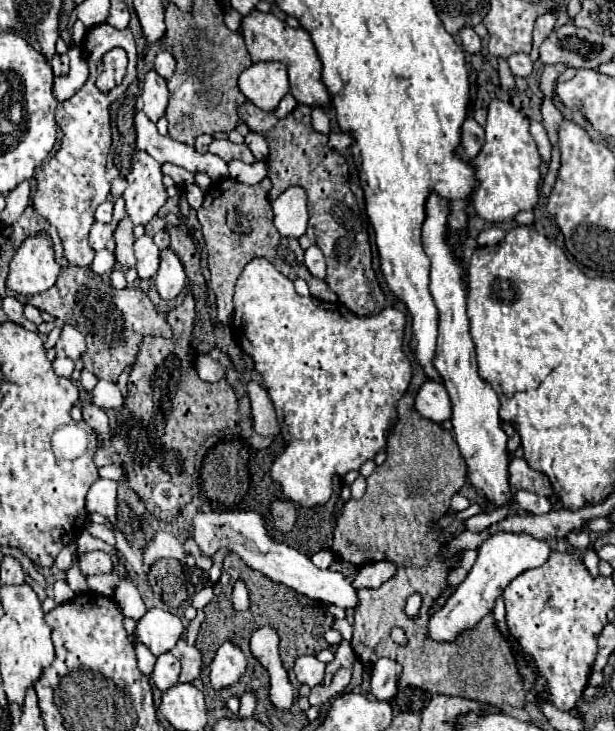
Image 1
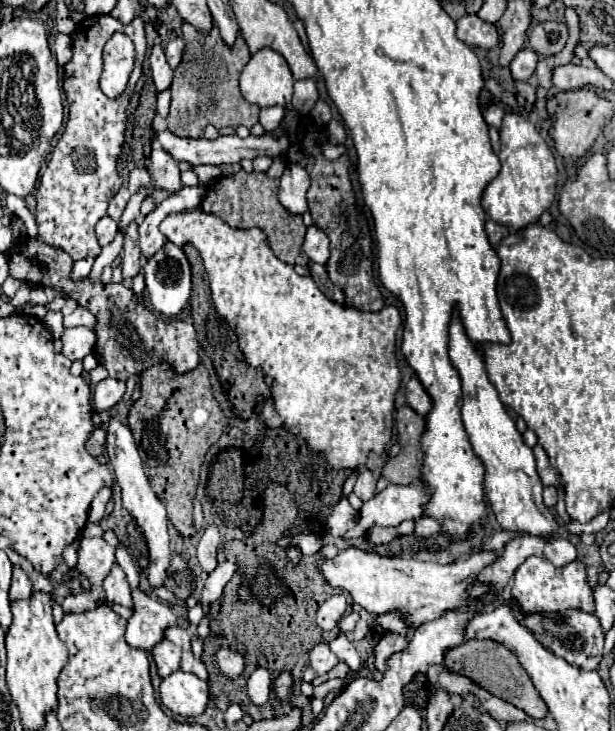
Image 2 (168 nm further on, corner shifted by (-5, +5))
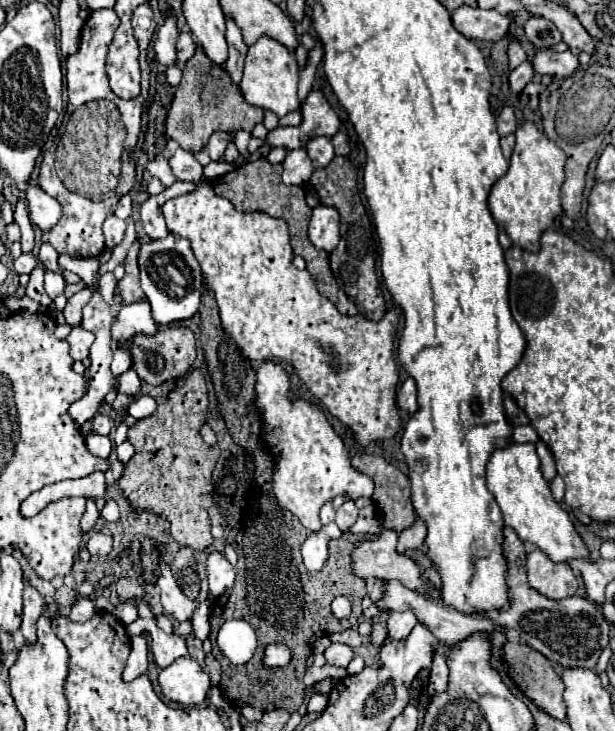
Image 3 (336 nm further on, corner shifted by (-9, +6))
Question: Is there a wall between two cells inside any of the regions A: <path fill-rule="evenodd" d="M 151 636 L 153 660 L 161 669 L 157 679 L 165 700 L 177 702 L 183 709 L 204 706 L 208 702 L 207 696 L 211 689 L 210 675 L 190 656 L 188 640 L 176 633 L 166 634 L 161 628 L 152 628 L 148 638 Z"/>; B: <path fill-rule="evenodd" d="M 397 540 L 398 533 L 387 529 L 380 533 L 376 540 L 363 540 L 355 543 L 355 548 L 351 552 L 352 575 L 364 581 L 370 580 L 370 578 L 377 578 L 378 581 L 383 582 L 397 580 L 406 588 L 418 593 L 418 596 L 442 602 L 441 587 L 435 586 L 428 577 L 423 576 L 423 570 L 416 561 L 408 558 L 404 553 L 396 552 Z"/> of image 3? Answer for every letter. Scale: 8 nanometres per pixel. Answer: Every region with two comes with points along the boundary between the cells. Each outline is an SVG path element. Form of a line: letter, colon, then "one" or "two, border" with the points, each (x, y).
A: two, border (189, 656), (178, 657), (161, 669)
B: one

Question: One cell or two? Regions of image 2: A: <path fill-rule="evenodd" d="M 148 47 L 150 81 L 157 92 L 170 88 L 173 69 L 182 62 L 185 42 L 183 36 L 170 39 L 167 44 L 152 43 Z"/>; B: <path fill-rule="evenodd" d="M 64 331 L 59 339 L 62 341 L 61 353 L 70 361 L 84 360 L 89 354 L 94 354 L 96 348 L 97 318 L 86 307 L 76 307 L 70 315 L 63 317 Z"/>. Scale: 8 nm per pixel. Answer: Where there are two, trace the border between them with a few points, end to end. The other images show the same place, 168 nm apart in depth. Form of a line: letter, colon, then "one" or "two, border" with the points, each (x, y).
A: two, border (165, 44), (165, 58), (172, 70)
B: two, border (65, 328), (80, 325), (94, 330)

